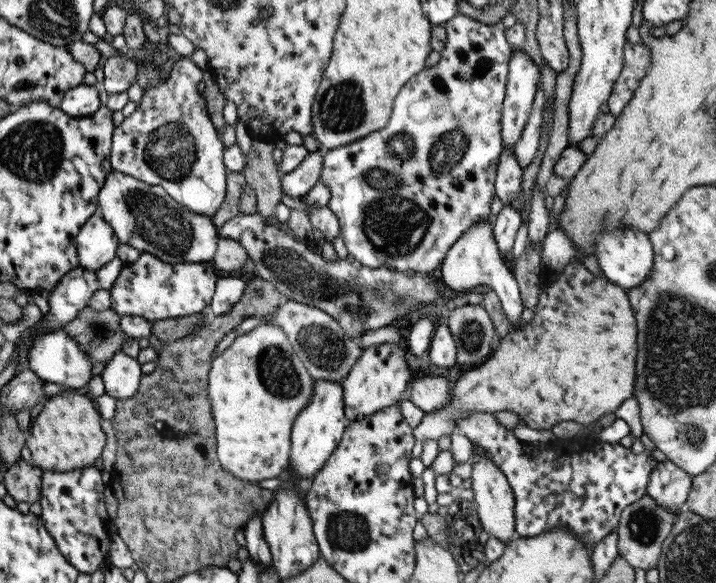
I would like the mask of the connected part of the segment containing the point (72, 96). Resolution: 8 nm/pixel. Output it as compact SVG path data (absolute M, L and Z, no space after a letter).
M82 82L65 92L60 109L68 116L82 118L95 114L102 104L96 88Z

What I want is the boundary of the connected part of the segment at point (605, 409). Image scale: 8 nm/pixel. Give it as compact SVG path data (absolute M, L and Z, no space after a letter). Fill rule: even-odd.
M571 261L568 266L566 266L562 271L562 274L560 274L556 280L550 281L549 283L543 281L543 283L540 284L540 287L538 302L536 303L536 306L532 308L534 311L534 318L528 324L525 324L519 331L510 332L505 337L497 340L492 354L483 363L474 366L473 369L464 371L461 374L453 388L451 402L444 408L439 408L434 412L425 414L418 427L413 428L416 441L420 441L423 444L425 440L438 441L441 436L451 435L456 429L456 418L466 415L467 412L468 415L477 412L494 414L496 412L509 410L510 412L519 414L526 425L530 428L536 428L536 430L550 429L556 423L564 421L574 421L581 425L589 425L590 423L601 419L605 414L610 414L610 412L614 413L624 400L633 397L636 378L636 352L638 352L638 350L634 350L634 348L638 348L638 346L636 346L637 322L626 289L611 283L603 274L593 274L590 270L584 267L583 263L580 264L580 262L574 261Z

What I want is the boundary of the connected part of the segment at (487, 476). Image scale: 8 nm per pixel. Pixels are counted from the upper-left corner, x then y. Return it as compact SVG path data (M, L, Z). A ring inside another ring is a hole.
M474 448L472 461L471 490L474 494L474 504L480 525L489 537L494 536L508 546L516 537L514 492L512 492L512 488L509 486L506 476L500 471L499 466L494 465L490 458L478 455Z

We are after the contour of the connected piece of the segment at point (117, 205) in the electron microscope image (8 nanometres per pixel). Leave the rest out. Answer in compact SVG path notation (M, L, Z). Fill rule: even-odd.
M112 170L103 181L97 201L98 210L114 229L120 244L129 244L142 253L156 256L165 264L213 261L220 236L211 217L190 212L178 204L164 188Z

